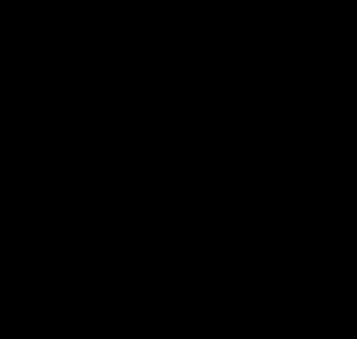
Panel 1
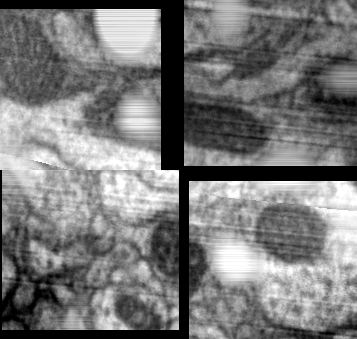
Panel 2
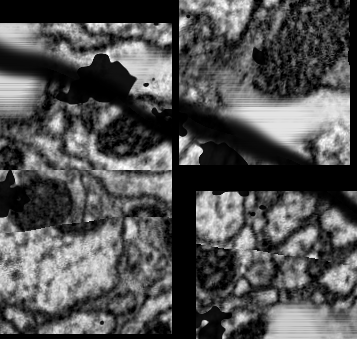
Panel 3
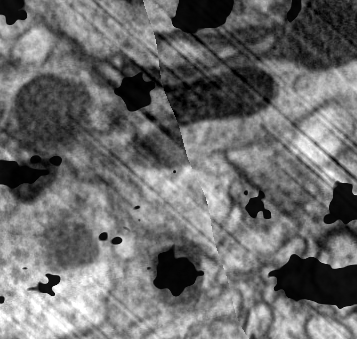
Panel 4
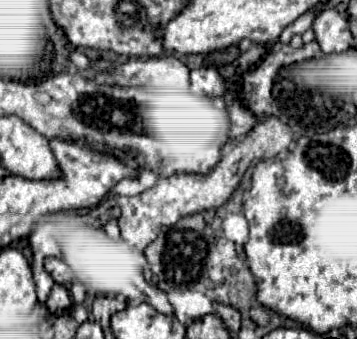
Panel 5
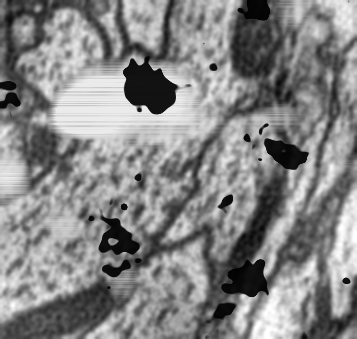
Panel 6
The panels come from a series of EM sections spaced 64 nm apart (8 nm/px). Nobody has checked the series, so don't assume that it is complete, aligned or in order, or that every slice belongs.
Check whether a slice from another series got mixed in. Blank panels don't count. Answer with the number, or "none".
6

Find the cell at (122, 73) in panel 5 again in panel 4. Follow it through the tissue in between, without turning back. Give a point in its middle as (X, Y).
(169, 54)

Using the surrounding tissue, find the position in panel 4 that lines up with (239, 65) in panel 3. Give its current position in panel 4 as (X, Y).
(270, 32)

